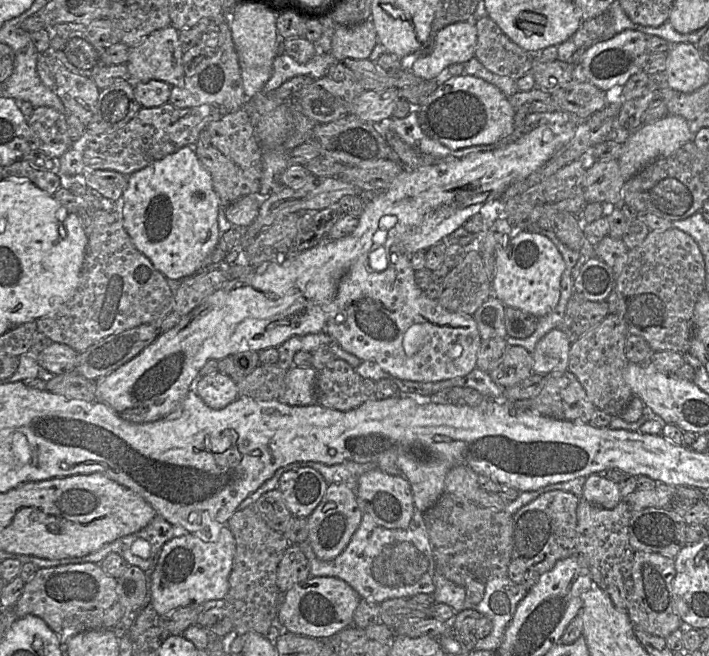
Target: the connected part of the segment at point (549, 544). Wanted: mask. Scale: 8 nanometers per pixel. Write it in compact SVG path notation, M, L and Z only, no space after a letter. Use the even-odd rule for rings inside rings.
M553 490L522 506L512 517L510 558L542 574L561 559L576 554L577 507L580 498L573 493Z

